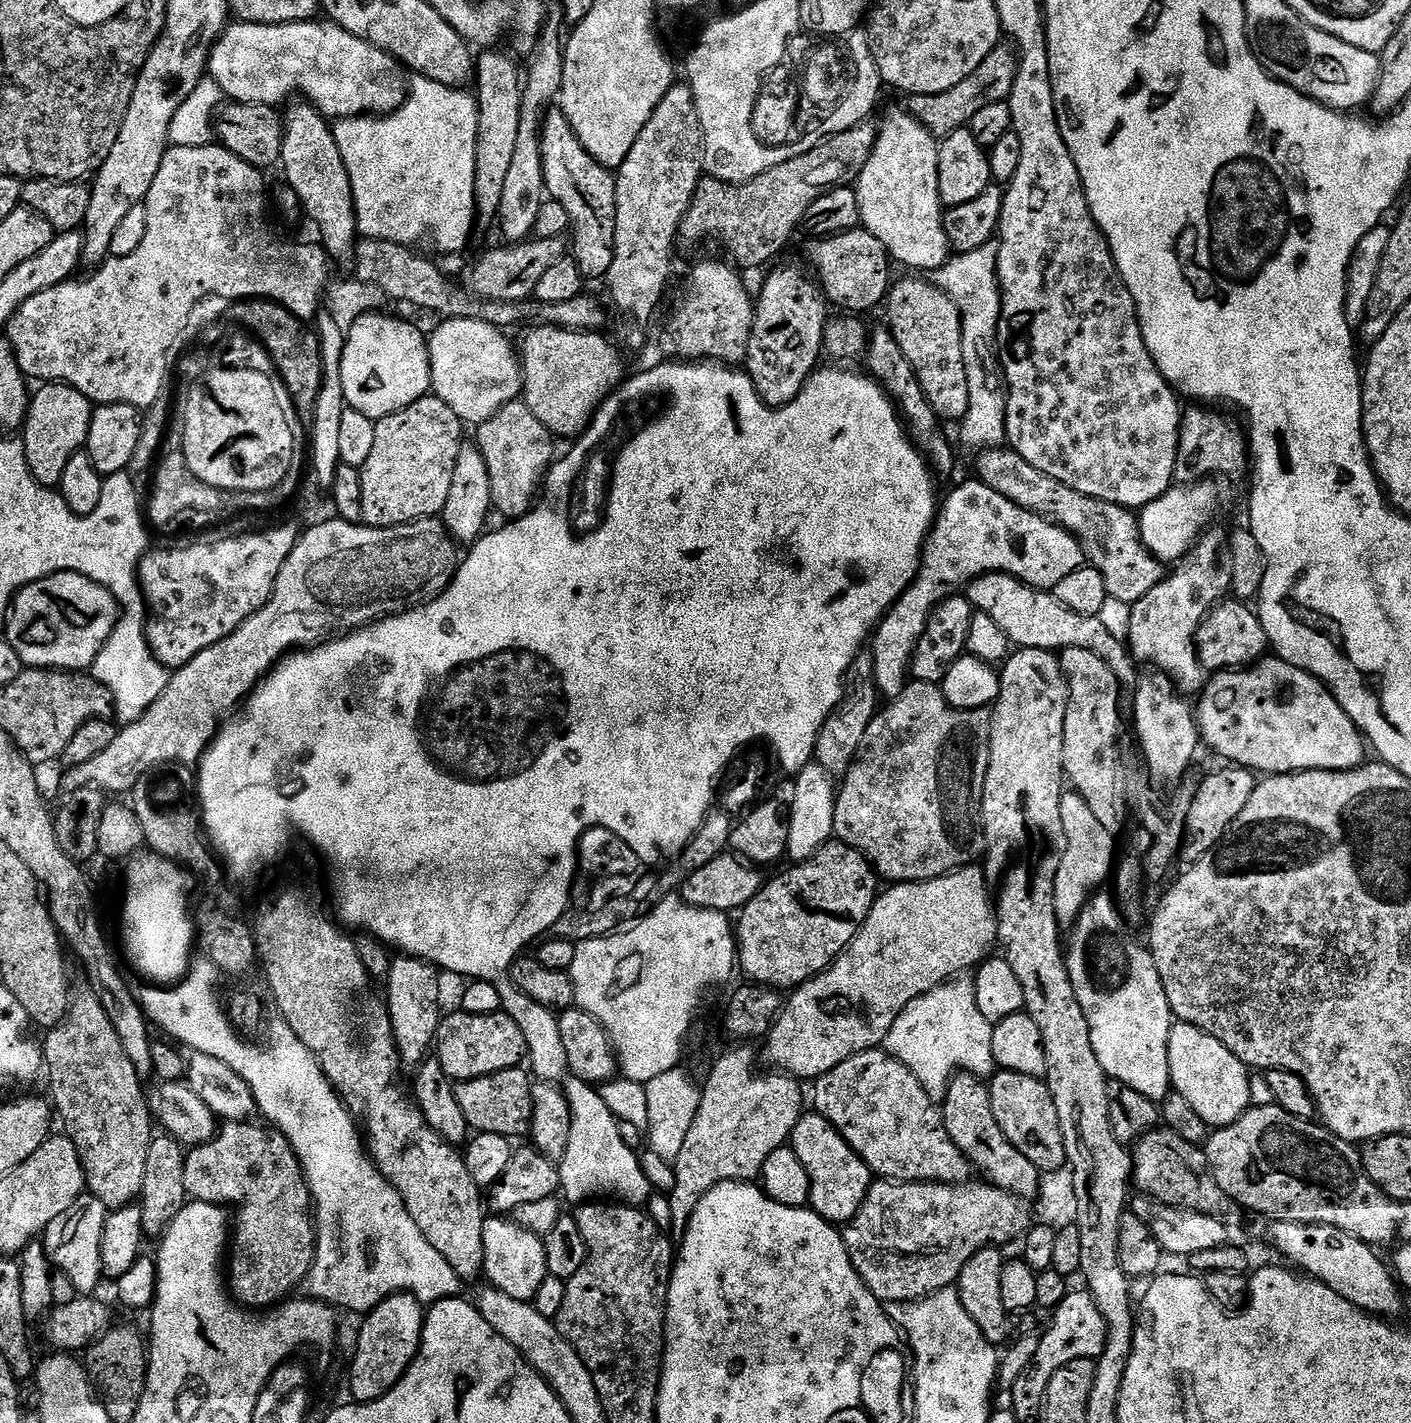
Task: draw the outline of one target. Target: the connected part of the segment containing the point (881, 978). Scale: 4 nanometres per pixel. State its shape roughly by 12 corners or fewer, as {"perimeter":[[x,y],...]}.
{"perimeter":[[980,866],[896,882],[765,1043],[804,1082],[998,944]]}

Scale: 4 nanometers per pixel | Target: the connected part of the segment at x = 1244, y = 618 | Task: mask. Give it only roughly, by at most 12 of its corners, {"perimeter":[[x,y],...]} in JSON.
{"perimeter":[[1225,599],[1196,635],[1209,674],[1265,659],[1267,627]]}

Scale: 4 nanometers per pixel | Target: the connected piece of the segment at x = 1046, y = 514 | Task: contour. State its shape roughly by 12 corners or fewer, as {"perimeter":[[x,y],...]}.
{"perimeter":[[1011,447],[975,475],[1075,536],[1113,601],[1164,580],[1135,511],[1078,494]]}

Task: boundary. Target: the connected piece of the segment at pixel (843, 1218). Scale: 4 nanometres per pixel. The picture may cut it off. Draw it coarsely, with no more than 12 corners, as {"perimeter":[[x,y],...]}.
{"perimeter":[[805,1114],[790,1146],[810,1174],[808,1204],[853,1220],[874,1173],[825,1116]]}

